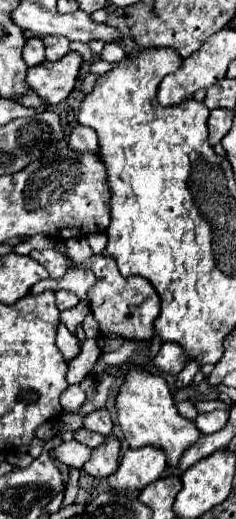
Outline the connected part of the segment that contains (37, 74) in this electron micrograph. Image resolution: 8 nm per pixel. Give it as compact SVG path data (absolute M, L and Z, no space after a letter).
M70 52L56 62L46 60L40 66L30 66L26 82L40 98L48 100L48 104L58 104L74 90L80 66L82 56L78 52Z

